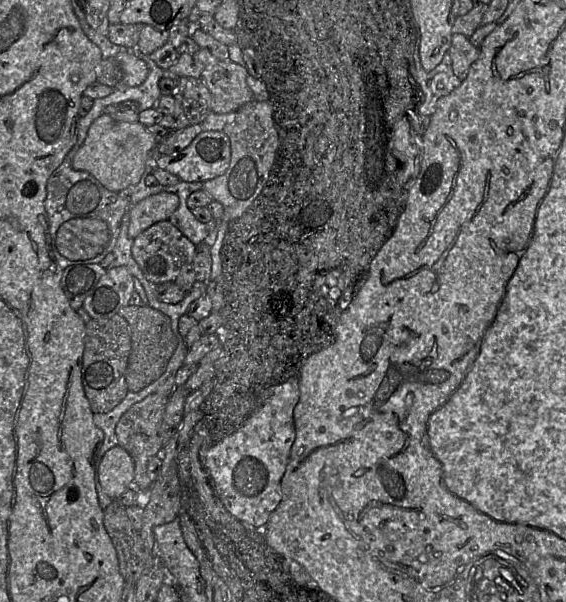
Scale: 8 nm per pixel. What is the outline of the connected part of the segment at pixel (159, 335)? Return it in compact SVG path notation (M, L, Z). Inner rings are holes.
M127 305L120 314L129 324L131 336L131 353L126 370L128 391L138 392L157 380L167 368L174 354L178 338L171 327L170 318L150 305Z

